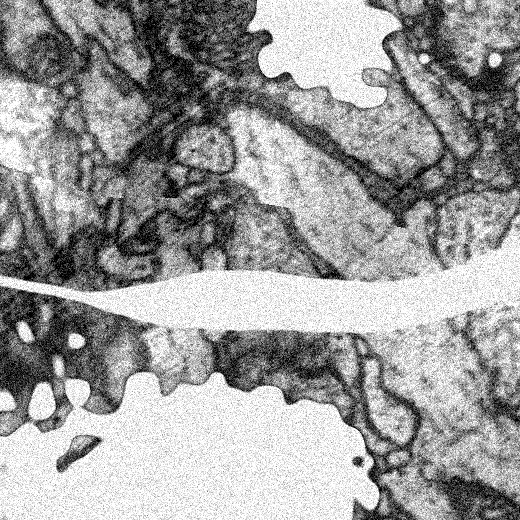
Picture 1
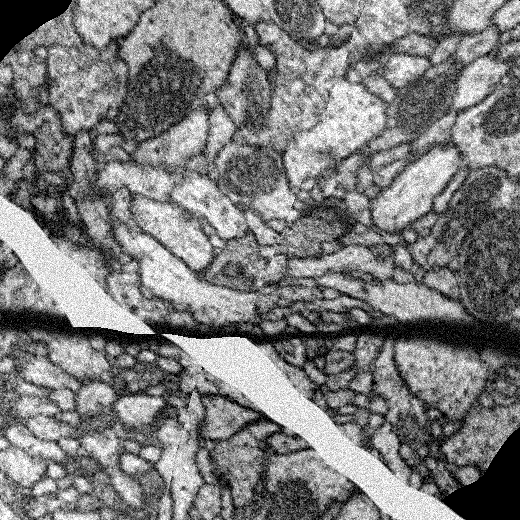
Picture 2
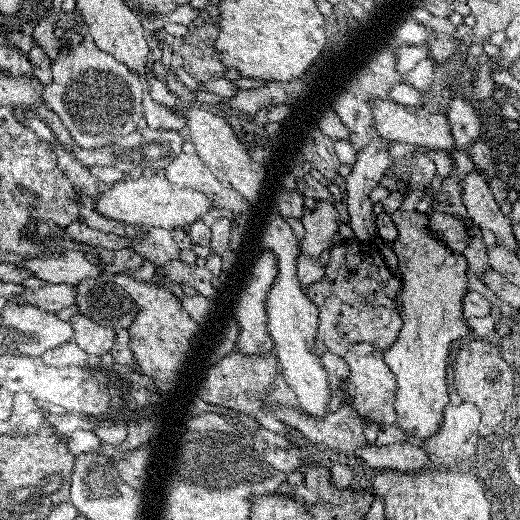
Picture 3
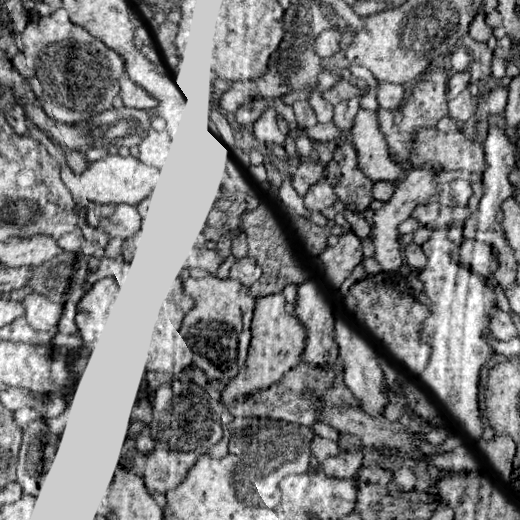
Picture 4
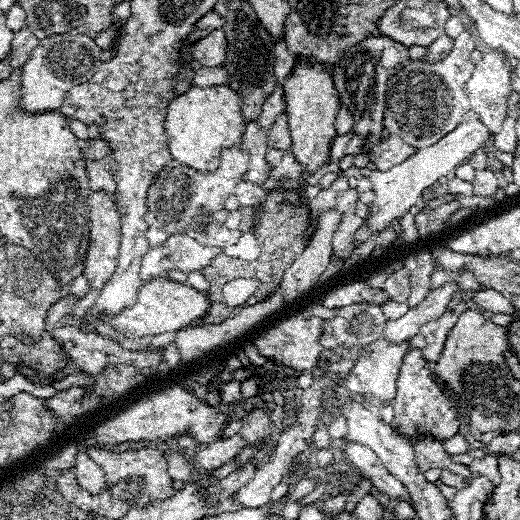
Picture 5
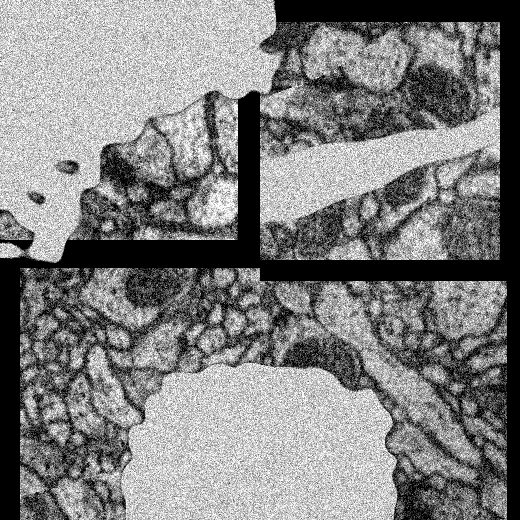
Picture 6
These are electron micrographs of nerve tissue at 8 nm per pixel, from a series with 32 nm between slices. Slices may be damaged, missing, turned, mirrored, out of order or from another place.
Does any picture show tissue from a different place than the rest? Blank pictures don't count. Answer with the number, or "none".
1

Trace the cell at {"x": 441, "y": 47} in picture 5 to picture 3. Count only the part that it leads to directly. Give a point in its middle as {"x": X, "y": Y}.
{"x": 40, "y": 60}

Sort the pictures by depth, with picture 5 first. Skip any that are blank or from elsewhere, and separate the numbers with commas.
5, 2, 6, 4, 3

